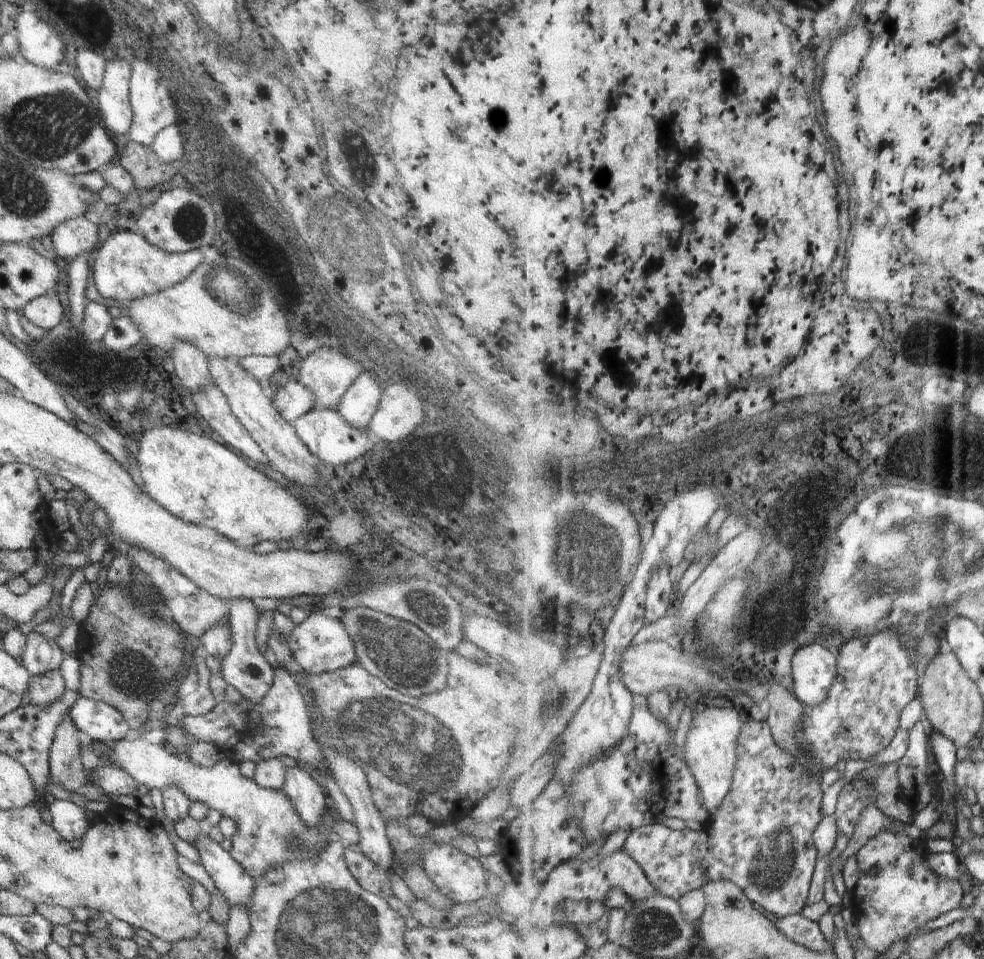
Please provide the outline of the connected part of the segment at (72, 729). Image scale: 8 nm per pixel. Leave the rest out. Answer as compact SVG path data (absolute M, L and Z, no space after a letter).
M68 714L56 729L50 745L49 771L52 782L68 792L78 792L88 781L79 755L81 743L78 731Z

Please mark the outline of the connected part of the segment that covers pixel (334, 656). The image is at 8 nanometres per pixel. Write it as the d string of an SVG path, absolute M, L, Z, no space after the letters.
M321 611L310 613L300 624L294 626L287 643L300 669L307 672L327 673L346 668L357 662L357 654L351 636L337 619Z

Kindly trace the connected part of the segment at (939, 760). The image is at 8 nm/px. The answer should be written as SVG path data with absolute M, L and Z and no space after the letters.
M938 731L931 734L931 744L938 775L943 776L950 786L957 784L956 765L960 761L957 753L959 748L953 740Z

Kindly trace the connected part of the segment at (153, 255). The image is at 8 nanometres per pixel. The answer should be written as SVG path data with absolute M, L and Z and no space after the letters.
M120 229L111 234L92 266L92 280L104 302L115 300L118 303L130 303L136 299L167 290L168 287L182 282L204 261L201 249L192 249L183 253L169 253L147 241L140 232Z

